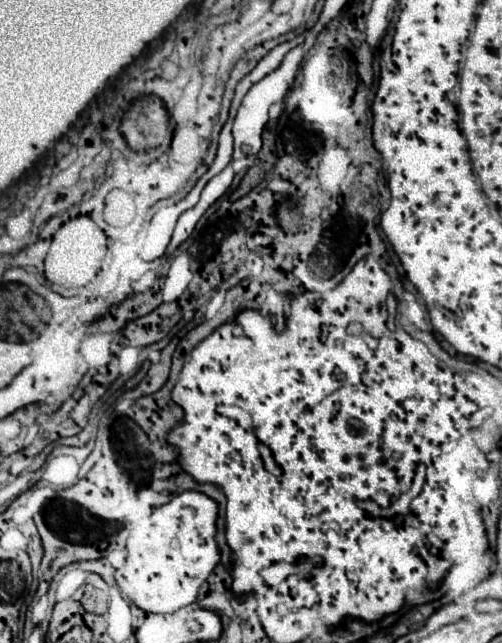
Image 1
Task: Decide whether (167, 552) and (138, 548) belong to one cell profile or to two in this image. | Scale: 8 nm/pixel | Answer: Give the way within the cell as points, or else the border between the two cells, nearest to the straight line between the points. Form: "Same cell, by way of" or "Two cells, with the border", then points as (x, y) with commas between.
Same cell, by way of (152, 544)

